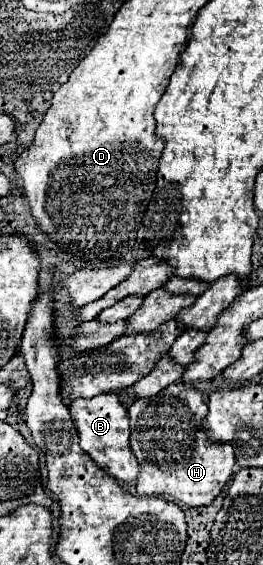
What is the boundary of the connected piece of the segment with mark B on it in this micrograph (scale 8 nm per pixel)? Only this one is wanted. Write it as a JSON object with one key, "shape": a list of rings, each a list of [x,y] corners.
{"shape":[[[103,393],[93,399],[73,399],[69,403],[73,423],[77,427],[81,447],[109,475],[121,483],[131,483],[139,475],[139,463],[129,447],[129,417],[117,393]]]}

